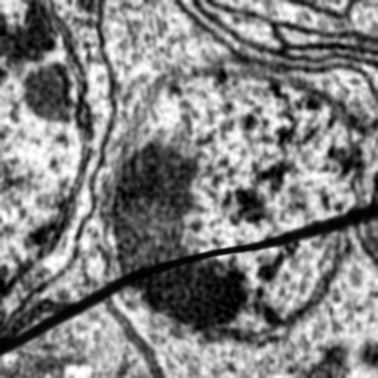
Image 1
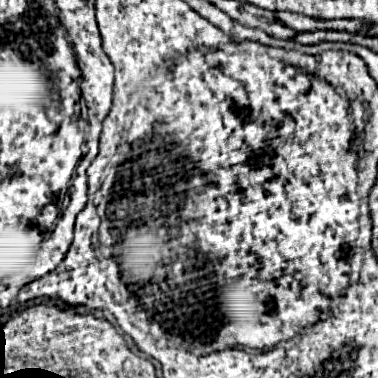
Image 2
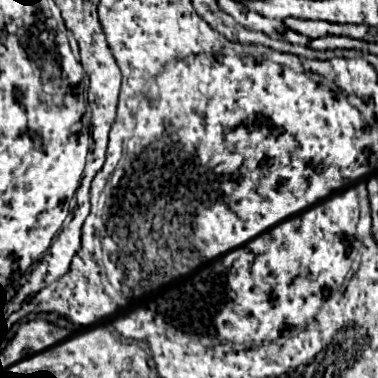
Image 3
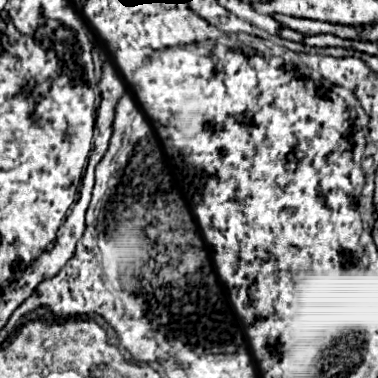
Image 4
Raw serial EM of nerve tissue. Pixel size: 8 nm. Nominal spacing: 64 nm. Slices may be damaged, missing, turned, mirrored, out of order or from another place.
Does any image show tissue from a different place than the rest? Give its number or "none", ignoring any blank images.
none

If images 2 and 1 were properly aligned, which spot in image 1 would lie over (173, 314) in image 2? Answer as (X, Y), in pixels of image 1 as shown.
(168, 302)

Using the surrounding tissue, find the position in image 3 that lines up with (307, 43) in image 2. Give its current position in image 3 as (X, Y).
(312, 51)

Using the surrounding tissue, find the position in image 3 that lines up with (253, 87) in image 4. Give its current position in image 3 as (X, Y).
(267, 93)

